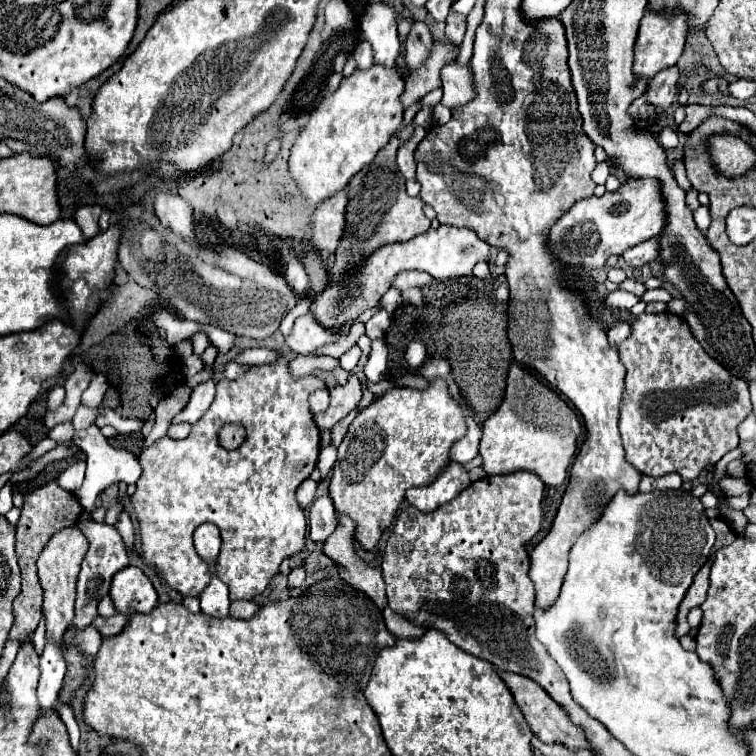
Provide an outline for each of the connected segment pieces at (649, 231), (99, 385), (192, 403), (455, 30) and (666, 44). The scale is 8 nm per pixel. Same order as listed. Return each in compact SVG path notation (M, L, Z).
M640 179L626 181L618 191L604 193L602 197L580 199L566 215L562 215L550 229L546 247L552 257L572 267L604 267L610 255L622 255L626 249L658 237L664 225L662 197L658 193L658 181Z
M96 373L88 385L88 389L82 393L82 405L98 407L108 391L108 379L104 373Z
M208 379L208 381L200 383L200 385L196 385L188 405L180 411L178 417L174 417L172 423L182 423L182 421L196 423L204 415L204 411L210 407L210 403L214 399L214 387L216 387L214 379Z
M450 13L446 19L446 39L452 45L460 45L466 33L466 15L460 13Z
M646 9L642 21L640 21L640 33L638 33L638 41L636 41L636 49L634 49L634 73L636 77L654 77L658 71L674 65L678 61L678 57L684 51L686 45L686 37L688 37L688 19L686 13L680 9L676 9L676 13L662 13L662 11L650 11Z

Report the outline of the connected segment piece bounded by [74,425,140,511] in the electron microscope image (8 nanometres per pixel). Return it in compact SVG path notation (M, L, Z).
M92 425L88 429L82 429L82 431L76 431L74 443L86 453L86 479L84 479L84 483L80 487L80 491L76 493L76 499L80 501L80 505L86 511L94 509L96 497L106 487L110 487L112 483L126 481L128 485L134 485L138 481L138 477L140 477L140 463L138 463L138 459L132 453L124 451L124 449L114 449L112 445L108 445L106 437L100 433L100 429L96 425Z

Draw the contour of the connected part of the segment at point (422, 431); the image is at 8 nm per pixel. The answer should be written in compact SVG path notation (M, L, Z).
M434 381L426 391L412 387L394 387L384 395L376 397L360 415L350 423L350 429L342 443L338 445L338 461L332 469L330 497L338 515L346 515L356 523L354 539L366 549L372 551L386 527L390 527L394 513L398 511L406 489L420 487L430 483L450 461L450 447L466 435L464 413L456 401L450 399L446 383Z

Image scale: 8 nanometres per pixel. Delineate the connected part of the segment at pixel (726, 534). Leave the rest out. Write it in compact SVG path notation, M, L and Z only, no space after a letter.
M720 517L710 519L710 525L712 525L712 529L716 531L716 543L714 543L714 551L718 551L720 547L724 547L726 543L734 543L736 533L730 529L730 525L728 525L724 519L720 519Z

